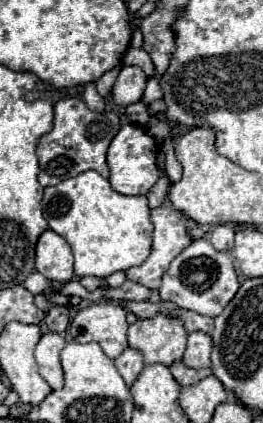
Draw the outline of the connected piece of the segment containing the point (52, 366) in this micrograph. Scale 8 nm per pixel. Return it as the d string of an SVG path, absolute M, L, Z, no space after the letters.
M45 333L41 335L35 347L35 361L39 365L39 375L53 387L63 387L63 371L59 363L59 353L65 347L65 339L59 333Z

